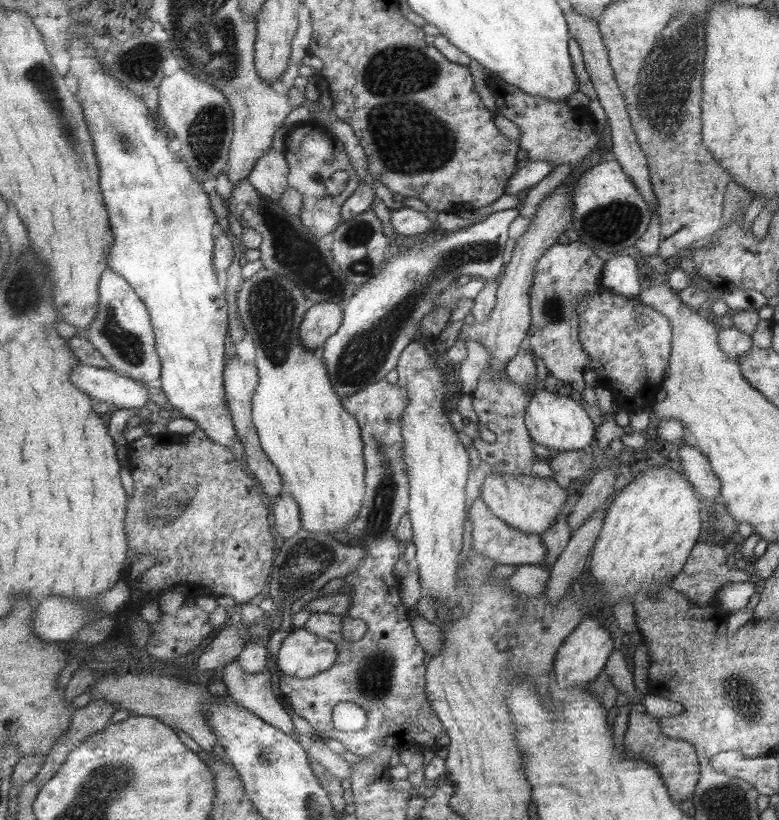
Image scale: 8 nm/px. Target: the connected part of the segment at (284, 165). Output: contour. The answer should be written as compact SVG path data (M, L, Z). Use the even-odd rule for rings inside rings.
M267 149L253 165L247 182L261 198L277 204L281 191L288 186L288 162L283 151L277 153L275 149Z

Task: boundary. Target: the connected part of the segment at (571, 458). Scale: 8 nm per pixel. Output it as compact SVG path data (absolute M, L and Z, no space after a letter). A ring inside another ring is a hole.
M559 451L549 463L554 475L551 480L562 486L574 481L582 474L588 476L591 470L591 462L593 462L593 458L587 451Z

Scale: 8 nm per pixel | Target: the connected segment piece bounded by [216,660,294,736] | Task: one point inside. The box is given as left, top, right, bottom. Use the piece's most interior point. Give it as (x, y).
(252, 692)

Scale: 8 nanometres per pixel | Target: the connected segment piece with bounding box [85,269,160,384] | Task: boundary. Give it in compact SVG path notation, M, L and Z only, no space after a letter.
M110 269L102 275L100 296L97 319L86 330L85 337L110 360L115 371L141 383L157 384L159 357L155 353L154 335L145 305L129 286L129 281Z

